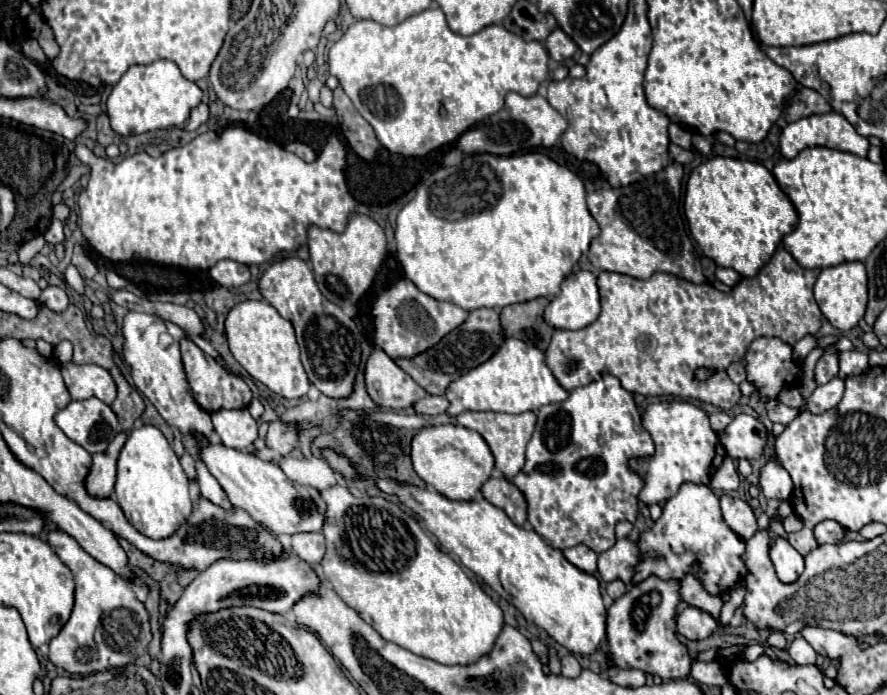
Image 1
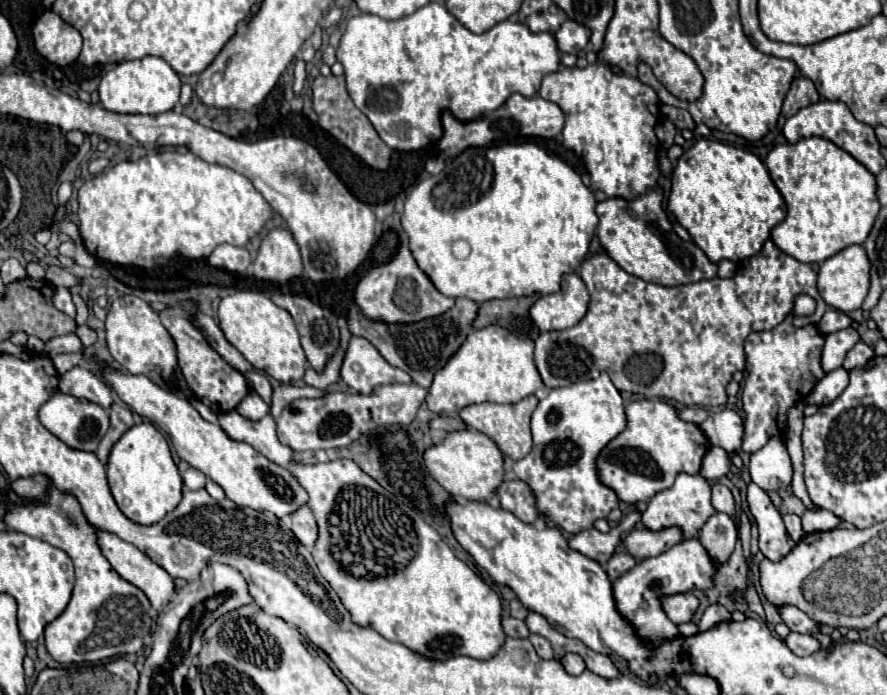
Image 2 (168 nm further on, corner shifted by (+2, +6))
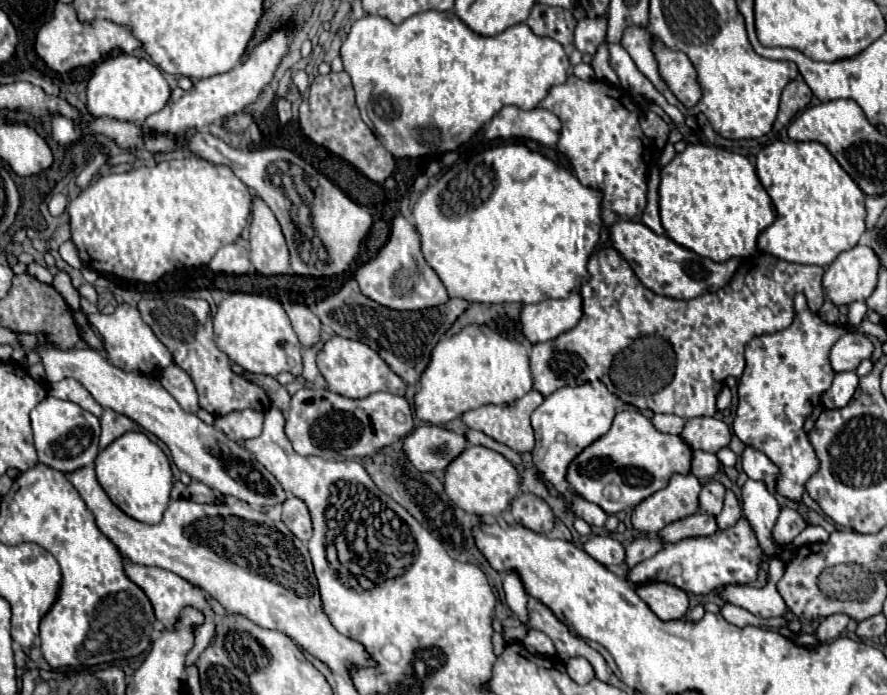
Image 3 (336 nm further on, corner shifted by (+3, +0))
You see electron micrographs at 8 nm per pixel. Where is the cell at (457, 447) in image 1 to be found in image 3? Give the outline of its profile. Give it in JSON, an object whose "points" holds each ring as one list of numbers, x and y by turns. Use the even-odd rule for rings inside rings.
{"points":[[467,445,465,451,455,457,445,469,445,493,457,507,475,515,499,517,503,509,509,507,511,499,519,491,519,477,515,467,497,451,479,445]]}

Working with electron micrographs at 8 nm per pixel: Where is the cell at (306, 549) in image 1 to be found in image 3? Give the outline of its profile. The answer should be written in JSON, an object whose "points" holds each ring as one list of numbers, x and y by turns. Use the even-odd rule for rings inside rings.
{"points":[[289,497,283,503,283,523,303,543,307,543,311,539,311,517,309,517,307,505,301,499]]}

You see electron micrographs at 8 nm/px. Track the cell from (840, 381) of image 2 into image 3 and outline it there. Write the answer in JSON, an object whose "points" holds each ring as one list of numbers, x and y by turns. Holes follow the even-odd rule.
{"points":[[851,371,849,373,837,373,831,387,821,395,821,403,825,405,825,409,845,407,857,389,857,381,859,381,859,377]]}

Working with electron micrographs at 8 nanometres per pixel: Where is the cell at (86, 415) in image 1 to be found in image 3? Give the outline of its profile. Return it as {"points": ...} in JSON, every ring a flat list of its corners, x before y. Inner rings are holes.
{"points":[[47,397,31,411,31,425,41,463,59,471,75,471,79,467,93,465,99,453,99,435,101,435,99,419,93,413,81,409,71,401]]}

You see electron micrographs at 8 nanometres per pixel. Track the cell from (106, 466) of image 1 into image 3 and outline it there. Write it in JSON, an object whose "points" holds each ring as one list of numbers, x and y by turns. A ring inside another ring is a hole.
{"points":[[105,409,105,413,101,415,101,441,99,441,99,447,105,449,117,437,121,437,127,431,133,431,133,429,135,429,135,423,129,417,119,415,113,409]]}

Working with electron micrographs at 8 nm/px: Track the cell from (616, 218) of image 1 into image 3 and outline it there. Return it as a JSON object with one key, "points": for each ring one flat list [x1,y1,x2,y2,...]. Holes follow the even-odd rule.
{"points":[[621,219,609,227,609,237,613,243,613,249,619,251,619,255,629,263,629,267,635,271,639,281,655,291,657,295,673,297,673,299,693,299,707,291,717,291,723,285,729,283,733,271,737,265,733,261,727,263,715,263,711,259,705,259,679,243,673,243,665,235,657,235,641,221,629,221]]}

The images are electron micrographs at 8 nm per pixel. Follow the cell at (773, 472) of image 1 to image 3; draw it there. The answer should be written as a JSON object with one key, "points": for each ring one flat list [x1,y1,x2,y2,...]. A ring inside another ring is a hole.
{"points":[[747,447,741,455,741,465,743,465,743,471,749,475,749,479,761,481,769,491,775,491,775,485,781,473,779,473,779,467,765,453]]}

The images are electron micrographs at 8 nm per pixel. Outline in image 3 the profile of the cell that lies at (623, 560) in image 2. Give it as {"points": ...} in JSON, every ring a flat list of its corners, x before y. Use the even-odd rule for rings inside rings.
{"points":[[647,535,645,539,635,539,633,543,629,543,625,547,625,565,631,569,637,563,653,557,659,549,661,549,661,541,657,539,657,535]]}

